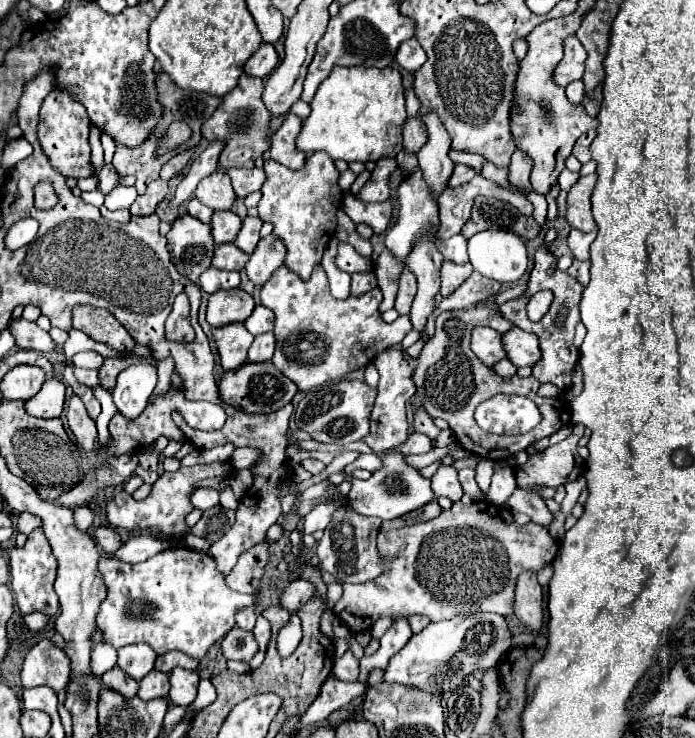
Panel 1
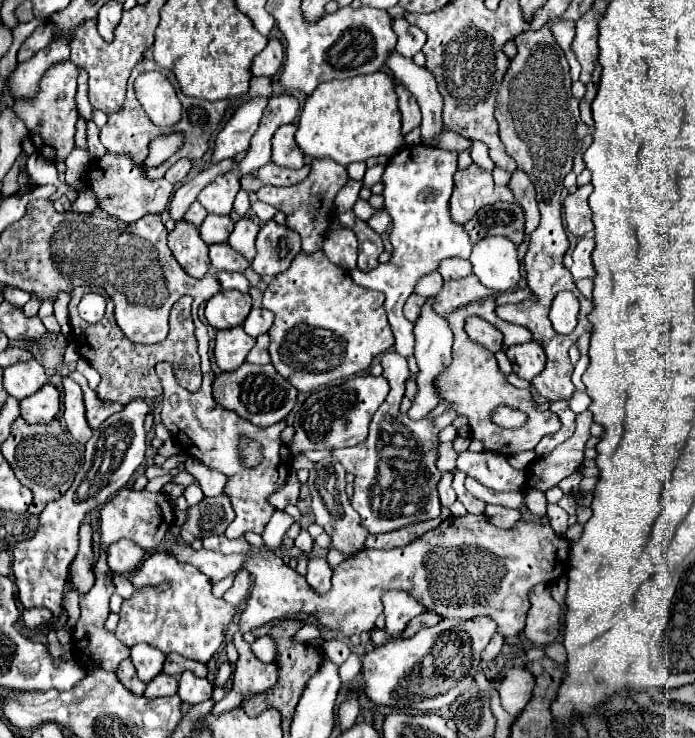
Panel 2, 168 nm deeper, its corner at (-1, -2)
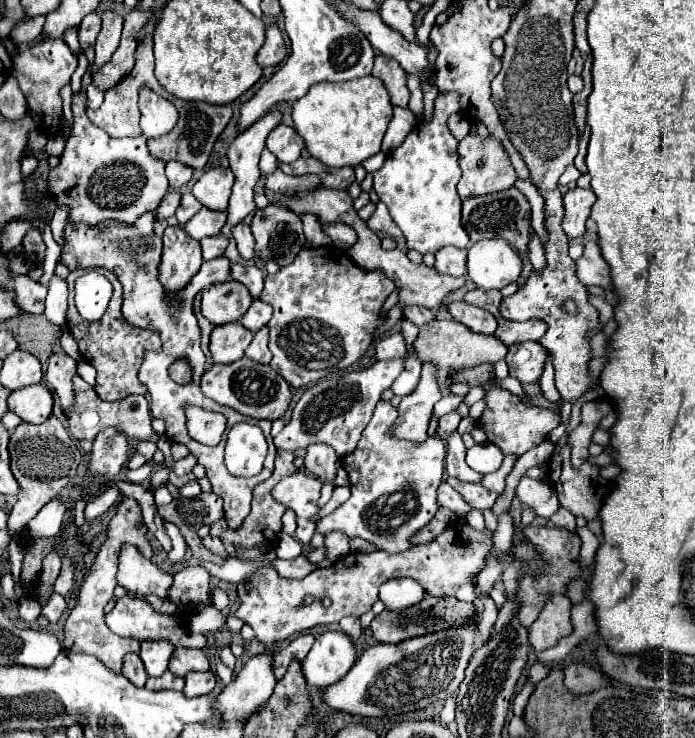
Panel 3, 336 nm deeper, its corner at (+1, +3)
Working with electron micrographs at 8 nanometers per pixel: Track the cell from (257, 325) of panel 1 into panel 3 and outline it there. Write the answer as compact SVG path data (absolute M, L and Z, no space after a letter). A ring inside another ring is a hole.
M254 299L250 309L244 313L244 317L240 319L240 323L244 327L248 327L252 333L256 333L258 329L262 329L264 325L268 325L268 321L272 319L272 307L260 299Z

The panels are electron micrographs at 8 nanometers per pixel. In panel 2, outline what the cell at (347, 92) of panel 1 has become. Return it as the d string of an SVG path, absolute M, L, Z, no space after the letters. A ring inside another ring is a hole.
M374 72L320 84L304 102L298 118L296 142L308 158L326 156L342 166L364 162L372 156L394 156L406 142L392 78L386 72Z

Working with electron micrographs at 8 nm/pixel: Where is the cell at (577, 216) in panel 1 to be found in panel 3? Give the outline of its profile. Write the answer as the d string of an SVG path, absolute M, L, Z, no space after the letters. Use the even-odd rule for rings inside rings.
M574 187L564 195L566 213L562 219L562 229L570 239L582 237L586 233L586 219L590 215L594 199L596 195L592 193L592 189L580 189L580 187Z

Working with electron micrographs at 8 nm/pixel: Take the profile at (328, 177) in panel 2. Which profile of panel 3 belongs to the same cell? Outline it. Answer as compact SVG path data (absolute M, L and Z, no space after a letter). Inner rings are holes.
M264 149L262 159L260 159L260 171L262 171L262 177L264 177L264 175L268 175L268 173L272 173L272 171L274 171L274 167L276 167L274 155L272 155L268 149Z

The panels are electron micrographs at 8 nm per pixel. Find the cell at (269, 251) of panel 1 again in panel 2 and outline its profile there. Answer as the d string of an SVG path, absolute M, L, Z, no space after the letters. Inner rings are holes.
M268 220L256 236L256 250L256 258L252 260L254 272L260 276L276 276L300 254L300 236L288 226Z

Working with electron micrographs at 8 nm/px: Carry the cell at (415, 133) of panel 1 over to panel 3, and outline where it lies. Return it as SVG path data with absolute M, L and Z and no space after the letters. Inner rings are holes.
M378 55L372 75L384 81L384 85L392 97L392 105L404 107L404 109L408 107L410 89L406 85L406 73L402 71L402 67L398 67L398 63L394 63L392 59L386 59L384 55Z

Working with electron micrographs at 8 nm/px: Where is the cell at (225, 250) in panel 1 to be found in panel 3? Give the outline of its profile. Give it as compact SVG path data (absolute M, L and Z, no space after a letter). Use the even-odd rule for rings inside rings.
M216 235L216 237L204 237L200 241L202 245L202 257L204 261L210 261L210 259L216 259L216 257L222 257L226 247L228 247L228 239L224 235Z

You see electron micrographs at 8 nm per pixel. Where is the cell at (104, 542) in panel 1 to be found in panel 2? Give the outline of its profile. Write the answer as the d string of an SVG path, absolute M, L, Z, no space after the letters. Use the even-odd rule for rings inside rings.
M118 540L108 548L108 564L116 574L130 574L144 562L146 552L132 540Z

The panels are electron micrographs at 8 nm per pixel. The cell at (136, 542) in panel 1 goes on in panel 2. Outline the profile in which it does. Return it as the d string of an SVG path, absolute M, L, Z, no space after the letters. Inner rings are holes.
M174 544L172 546L172 554L180 560L180 562L188 562L194 564L200 572L204 572L210 582L220 582L226 576L234 576L240 568L240 564L244 562L244 556L240 554L220 554L220 552L212 552L212 550L192 550L190 546L182 546L182 544ZM238 564L238 568L236 568Z

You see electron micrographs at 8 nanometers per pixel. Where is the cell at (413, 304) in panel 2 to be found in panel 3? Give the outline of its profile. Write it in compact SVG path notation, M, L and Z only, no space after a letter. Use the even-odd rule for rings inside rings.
M406 305L404 307L404 319L410 319L412 323L416 323L418 327L428 325L430 321L434 321L434 313L426 307L418 307L418 305Z

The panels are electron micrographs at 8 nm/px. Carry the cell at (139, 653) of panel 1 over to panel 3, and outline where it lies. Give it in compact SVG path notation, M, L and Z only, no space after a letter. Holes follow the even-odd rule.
M144 641L140 647L140 659L144 663L144 669L148 677L162 675L168 669L168 659L172 655L174 647L166 641Z

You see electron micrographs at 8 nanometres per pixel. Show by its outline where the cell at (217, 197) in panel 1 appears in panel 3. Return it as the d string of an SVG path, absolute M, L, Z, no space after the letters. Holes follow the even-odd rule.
M214 167L196 181L192 193L204 207L212 211L226 211L232 183L234 183L234 175L230 169Z

